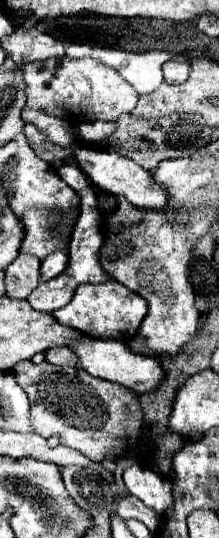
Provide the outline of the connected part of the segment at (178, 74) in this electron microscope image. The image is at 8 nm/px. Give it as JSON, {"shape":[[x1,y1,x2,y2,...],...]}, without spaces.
{"shape":[[171,59,163,65,163,75,167,83,183,83,189,77,191,65,187,59]]}

